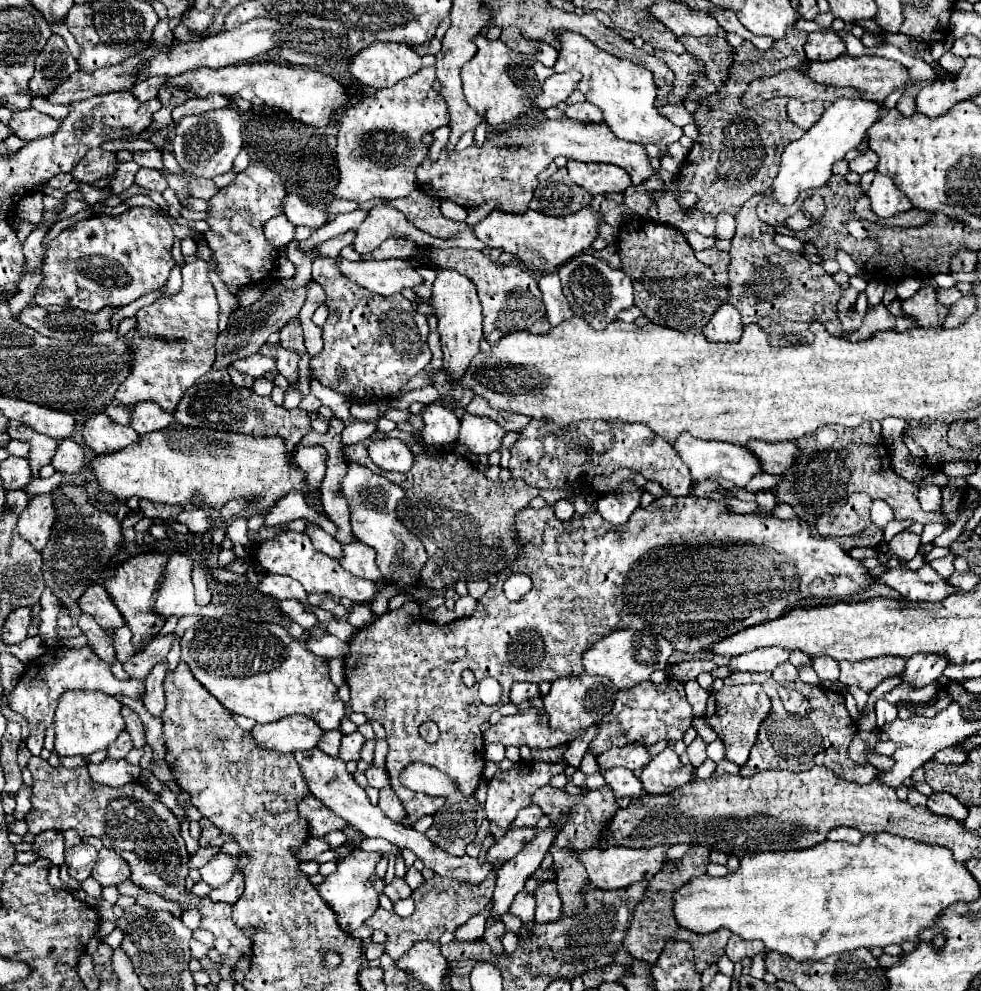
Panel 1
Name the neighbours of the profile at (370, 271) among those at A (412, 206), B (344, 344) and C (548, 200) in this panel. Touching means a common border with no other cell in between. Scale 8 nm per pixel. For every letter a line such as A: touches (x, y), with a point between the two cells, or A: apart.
A: apart
B: touches (361, 286)
C: apart

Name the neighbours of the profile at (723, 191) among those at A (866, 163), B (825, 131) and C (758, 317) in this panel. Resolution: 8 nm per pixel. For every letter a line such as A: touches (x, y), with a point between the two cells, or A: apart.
A: apart
B: touches (780, 158)
C: touches (747, 199)

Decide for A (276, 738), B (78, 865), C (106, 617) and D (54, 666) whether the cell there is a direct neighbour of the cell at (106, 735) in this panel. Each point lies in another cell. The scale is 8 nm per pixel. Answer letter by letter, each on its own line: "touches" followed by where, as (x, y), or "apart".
A: apart
B: apart
C: apart
D: touches (78, 689)

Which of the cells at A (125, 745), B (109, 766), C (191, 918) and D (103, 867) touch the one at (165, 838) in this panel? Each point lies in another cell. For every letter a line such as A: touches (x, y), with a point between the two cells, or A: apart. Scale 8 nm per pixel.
A: apart
B: touches (108, 784)
C: touches (199, 913)
D: touches (122, 857)

